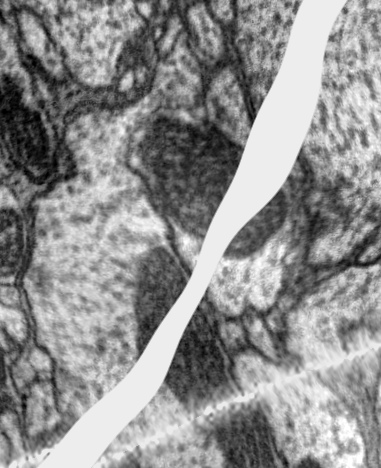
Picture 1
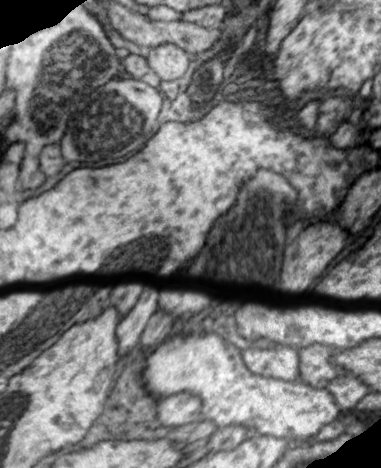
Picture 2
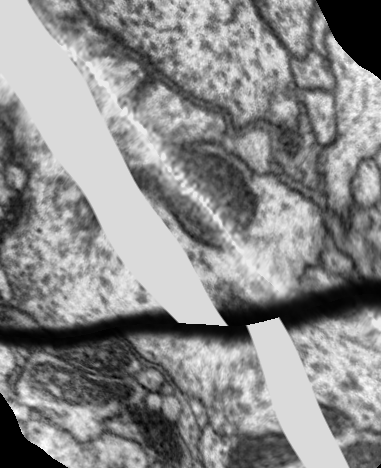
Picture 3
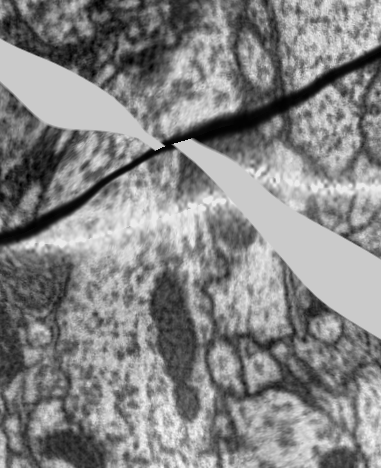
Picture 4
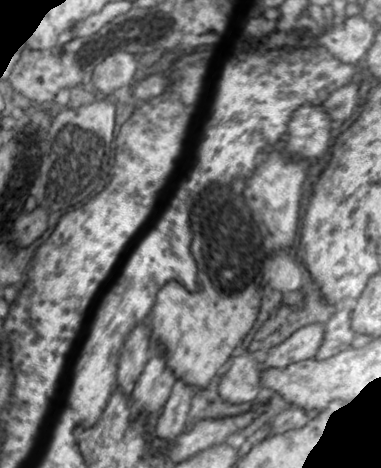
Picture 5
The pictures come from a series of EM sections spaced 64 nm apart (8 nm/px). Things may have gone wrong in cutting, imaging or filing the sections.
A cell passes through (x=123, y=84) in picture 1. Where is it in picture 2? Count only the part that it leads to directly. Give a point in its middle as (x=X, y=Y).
(x=308, y=115)

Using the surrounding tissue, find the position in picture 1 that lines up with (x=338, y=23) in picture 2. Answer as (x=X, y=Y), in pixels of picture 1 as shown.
(x=75, y=5)

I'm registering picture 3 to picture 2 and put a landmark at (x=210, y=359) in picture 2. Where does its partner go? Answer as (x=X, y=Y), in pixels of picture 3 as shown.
(x=330, y=168)

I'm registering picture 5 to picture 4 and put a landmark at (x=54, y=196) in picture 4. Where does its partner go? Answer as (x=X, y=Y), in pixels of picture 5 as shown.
(x=189, y=97)

